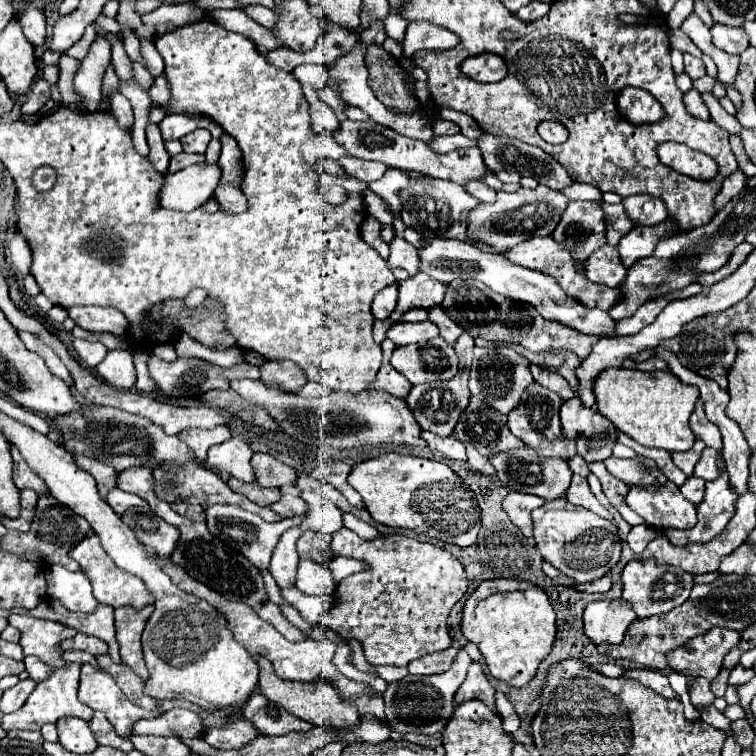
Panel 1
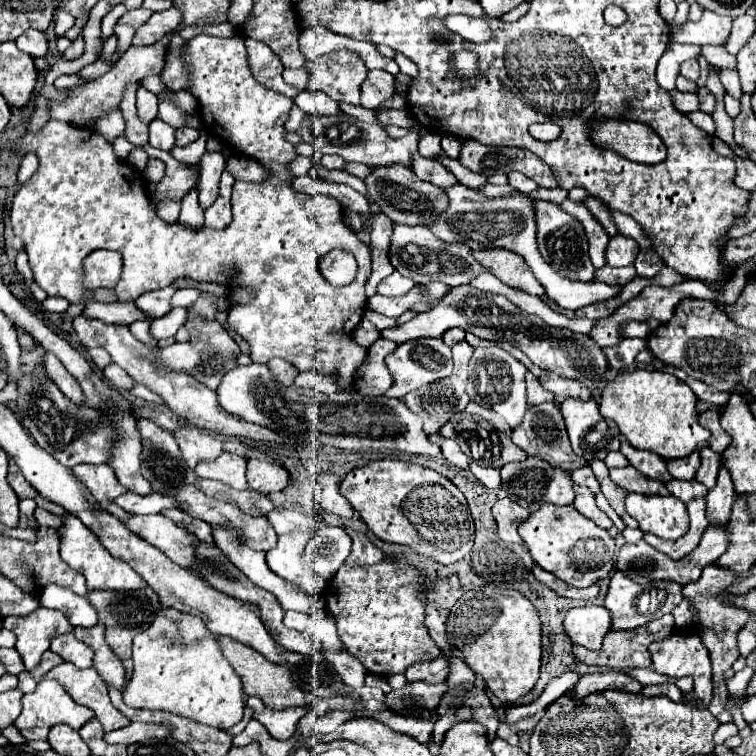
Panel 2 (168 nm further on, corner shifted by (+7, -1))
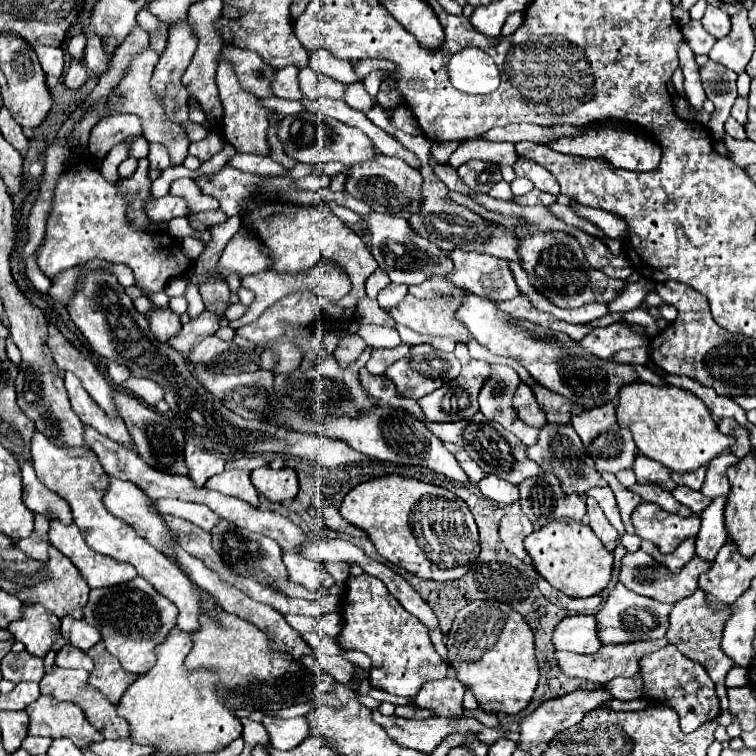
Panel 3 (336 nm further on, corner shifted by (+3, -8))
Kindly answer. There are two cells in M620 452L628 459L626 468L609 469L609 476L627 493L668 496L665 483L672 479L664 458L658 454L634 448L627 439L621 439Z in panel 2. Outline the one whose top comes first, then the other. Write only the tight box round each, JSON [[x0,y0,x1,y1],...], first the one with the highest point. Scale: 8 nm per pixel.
[[620,438,672,483],[609,465,671,496]]

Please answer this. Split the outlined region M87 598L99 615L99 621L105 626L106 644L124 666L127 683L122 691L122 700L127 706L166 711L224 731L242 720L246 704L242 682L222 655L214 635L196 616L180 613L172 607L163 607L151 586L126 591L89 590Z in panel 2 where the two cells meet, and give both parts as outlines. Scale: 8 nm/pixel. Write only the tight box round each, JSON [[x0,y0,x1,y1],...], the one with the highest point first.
[[87,586,162,681],[122,607,246,731]]

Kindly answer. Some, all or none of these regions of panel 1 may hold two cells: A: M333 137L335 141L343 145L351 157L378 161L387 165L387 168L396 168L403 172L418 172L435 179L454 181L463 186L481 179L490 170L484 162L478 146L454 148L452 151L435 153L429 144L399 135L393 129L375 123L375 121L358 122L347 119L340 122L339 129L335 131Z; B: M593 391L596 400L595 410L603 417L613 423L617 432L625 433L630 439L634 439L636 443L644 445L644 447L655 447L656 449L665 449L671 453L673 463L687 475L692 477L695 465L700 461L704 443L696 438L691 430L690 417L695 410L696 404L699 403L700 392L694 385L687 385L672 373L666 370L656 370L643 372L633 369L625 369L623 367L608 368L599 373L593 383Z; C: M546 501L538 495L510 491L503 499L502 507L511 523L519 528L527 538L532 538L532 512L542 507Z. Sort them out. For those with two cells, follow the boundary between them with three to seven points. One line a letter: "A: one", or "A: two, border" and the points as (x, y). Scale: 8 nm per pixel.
A: one
B: two, border (696, 438), (688, 449), (674, 450), (671, 453)
C: one

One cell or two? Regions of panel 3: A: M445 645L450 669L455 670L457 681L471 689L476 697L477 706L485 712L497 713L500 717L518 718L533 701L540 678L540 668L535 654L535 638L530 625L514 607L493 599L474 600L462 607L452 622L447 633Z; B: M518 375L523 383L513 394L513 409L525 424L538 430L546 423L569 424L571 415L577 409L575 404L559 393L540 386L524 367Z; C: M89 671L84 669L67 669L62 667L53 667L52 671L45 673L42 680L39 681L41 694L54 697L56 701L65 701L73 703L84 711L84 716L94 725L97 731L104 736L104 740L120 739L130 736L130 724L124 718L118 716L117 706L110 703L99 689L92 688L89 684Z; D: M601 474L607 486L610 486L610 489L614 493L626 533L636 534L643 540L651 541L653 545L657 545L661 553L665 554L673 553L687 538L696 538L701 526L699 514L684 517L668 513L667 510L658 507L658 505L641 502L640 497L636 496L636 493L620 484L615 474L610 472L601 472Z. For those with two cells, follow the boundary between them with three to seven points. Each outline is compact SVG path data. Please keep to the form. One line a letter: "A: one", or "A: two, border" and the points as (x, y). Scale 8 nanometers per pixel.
A: one
B: two, border (523, 382), (530, 387), (535, 401), (545, 414), (547, 422)
C: one
D: two, border (641, 504), (630, 515), (630, 522), (635, 533)

